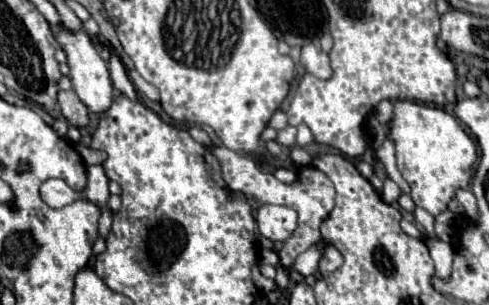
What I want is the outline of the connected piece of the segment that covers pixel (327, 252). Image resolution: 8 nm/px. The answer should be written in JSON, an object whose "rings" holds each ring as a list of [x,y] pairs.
{"rings":[[[325,245],[325,247],[323,247],[321,261],[319,261],[319,273],[321,273],[321,277],[325,277],[325,275],[329,275],[331,271],[335,271],[341,263],[343,263],[341,253],[339,253],[333,245]]]}

